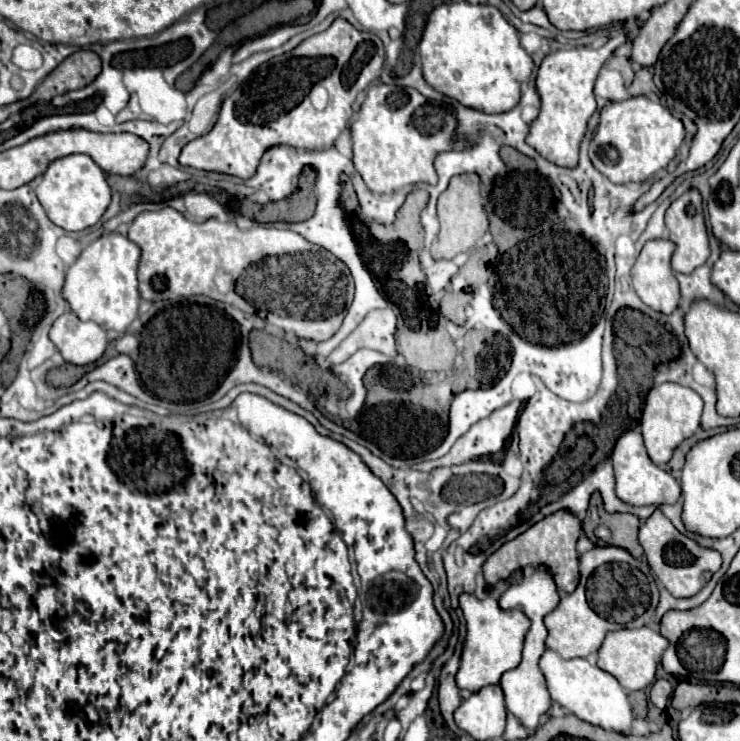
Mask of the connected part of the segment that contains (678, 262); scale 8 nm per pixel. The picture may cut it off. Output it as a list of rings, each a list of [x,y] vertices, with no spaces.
[[[688,190],[686,194],[682,194],[678,200],[674,200],[670,204],[670,208],[666,210],[666,226],[670,230],[670,240],[676,244],[676,250],[672,254],[674,272],[690,274],[708,260],[708,256],[710,256],[708,234],[706,234],[706,226],[704,226],[702,198],[700,198],[698,190]]]

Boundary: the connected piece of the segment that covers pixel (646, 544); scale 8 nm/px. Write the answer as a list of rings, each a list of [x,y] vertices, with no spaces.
[[[656,510],[642,526],[640,526],[640,544],[644,548],[644,554],[648,558],[648,564],[656,578],[662,582],[662,586],[674,596],[674,598],[690,598],[702,590],[702,586],[712,578],[712,574],[722,566],[722,558],[716,550],[702,548],[684,534],[680,534],[674,524]]]

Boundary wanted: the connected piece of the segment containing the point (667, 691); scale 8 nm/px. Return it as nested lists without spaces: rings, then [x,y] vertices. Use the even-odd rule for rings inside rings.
[[[656,680],[654,686],[652,686],[652,692],[650,692],[650,700],[658,706],[658,708],[666,708],[668,702],[670,702],[670,696],[672,696],[674,688],[668,680]]]

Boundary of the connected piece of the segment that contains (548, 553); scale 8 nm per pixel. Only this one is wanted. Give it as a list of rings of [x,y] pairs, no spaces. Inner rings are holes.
[[[558,510],[544,520],[536,522],[530,526],[524,534],[518,538],[506,542],[502,550],[496,550],[486,562],[484,562],[484,578],[488,584],[496,584],[498,580],[508,578],[514,570],[520,570],[522,566],[548,566],[556,586],[560,592],[574,592],[578,582],[580,582],[580,562],[578,562],[578,552],[576,552],[576,542],[582,534],[582,522],[576,514],[570,510]]]

